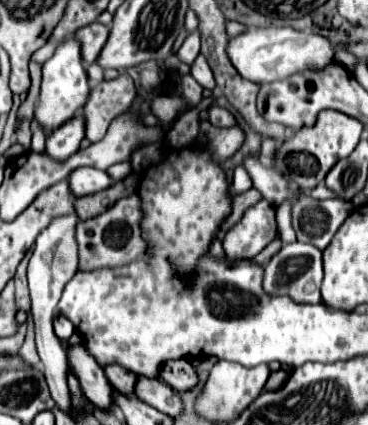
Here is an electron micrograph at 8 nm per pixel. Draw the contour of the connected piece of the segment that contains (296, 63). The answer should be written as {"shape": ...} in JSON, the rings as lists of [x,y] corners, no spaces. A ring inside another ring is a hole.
{"shape":[[[249,27],[247,31],[231,37],[227,43],[227,57],[239,75],[253,83],[279,81],[297,73],[299,69],[317,69],[333,61],[331,43],[321,35],[307,35],[293,27]]]}

